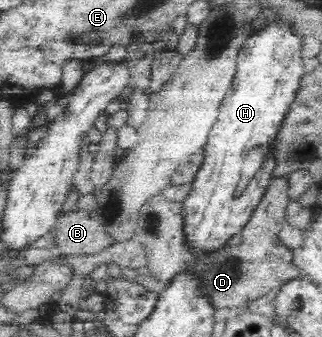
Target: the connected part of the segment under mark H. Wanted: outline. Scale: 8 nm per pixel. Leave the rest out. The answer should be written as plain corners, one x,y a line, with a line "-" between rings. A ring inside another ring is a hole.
281,20
273,21
253,33
239,51
237,77
219,107
217,121
203,149
204,162
182,203
183,229
191,248
216,250
235,241
243,227
247,227
255,206
274,179
272,173
277,162
270,145
285,112
295,99
304,74
301,51
302,39
295,36
289,22
-
251,149
263,151
263,163
239,193
237,185
241,181
243,158
251,153

